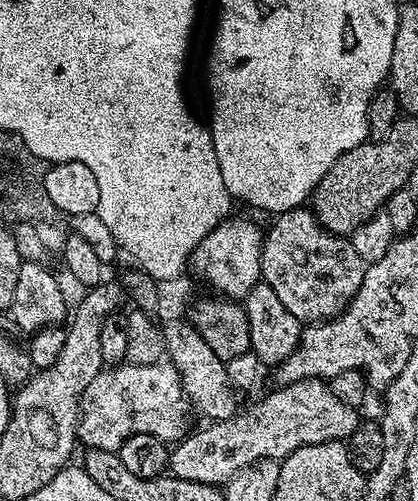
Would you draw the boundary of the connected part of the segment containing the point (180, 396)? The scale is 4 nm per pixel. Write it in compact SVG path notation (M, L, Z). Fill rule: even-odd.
M127 361L109 366L86 385L80 402L80 420L76 434L88 449L119 452L131 435L150 433L169 445L189 434L190 400L180 384L180 374L167 361L150 365L134 365Z

